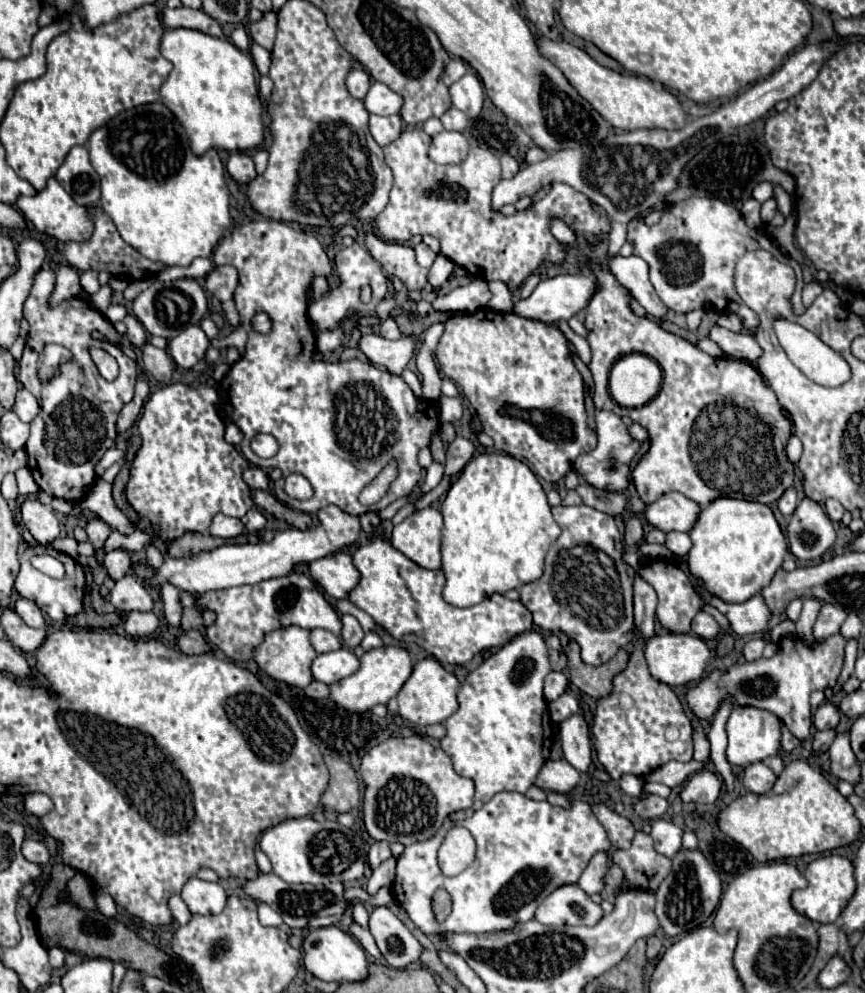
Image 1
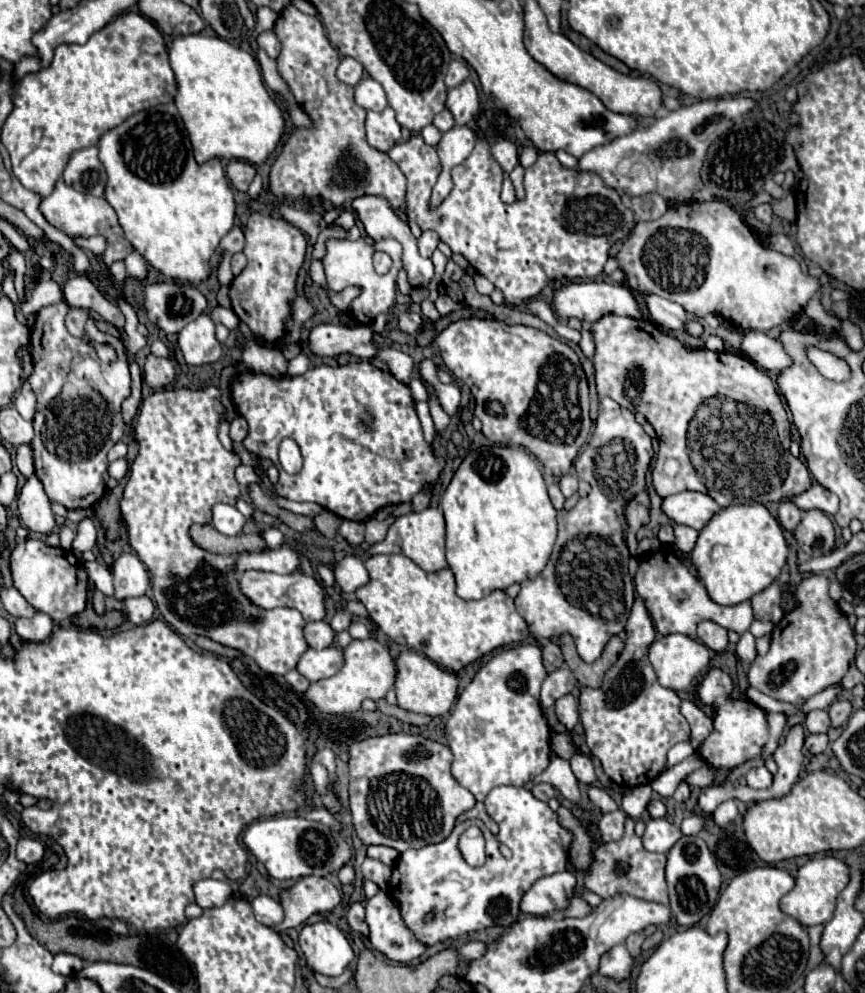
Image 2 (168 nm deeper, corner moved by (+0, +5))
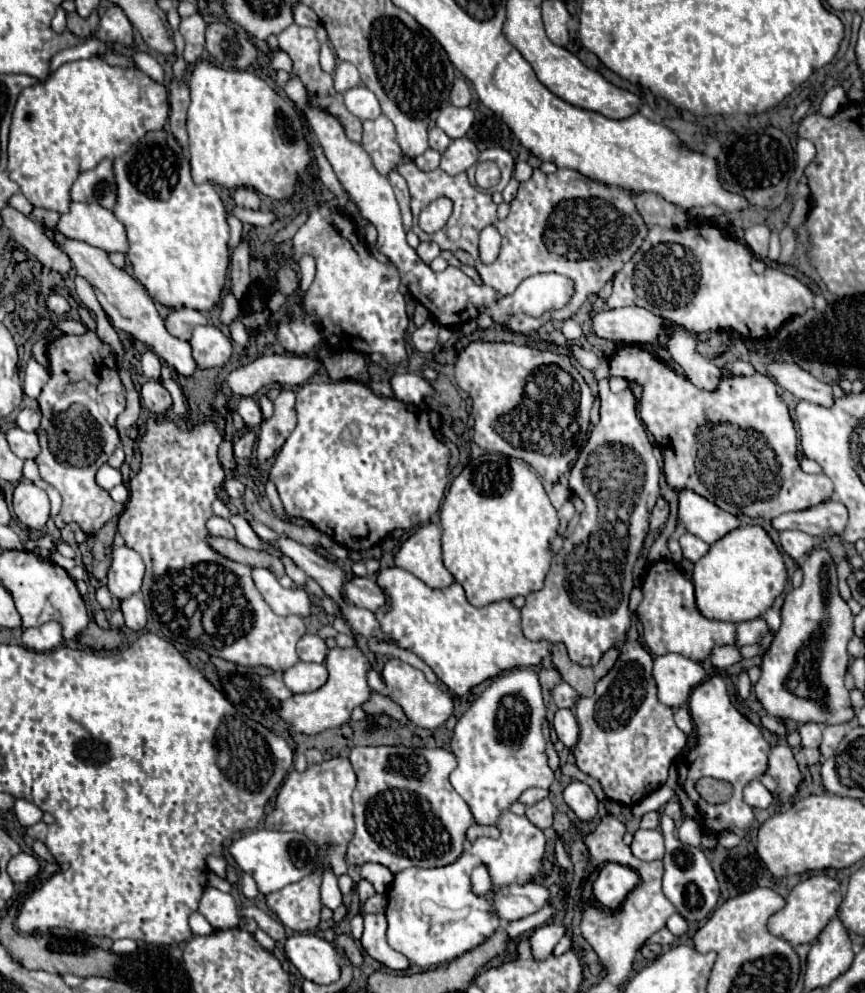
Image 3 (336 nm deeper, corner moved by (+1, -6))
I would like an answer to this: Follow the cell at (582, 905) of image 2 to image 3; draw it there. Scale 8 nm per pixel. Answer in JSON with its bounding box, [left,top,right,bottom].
[530,925,566,959]

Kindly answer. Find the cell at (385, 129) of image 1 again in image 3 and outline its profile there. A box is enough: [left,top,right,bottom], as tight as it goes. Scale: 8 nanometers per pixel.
[364,115,404,175]

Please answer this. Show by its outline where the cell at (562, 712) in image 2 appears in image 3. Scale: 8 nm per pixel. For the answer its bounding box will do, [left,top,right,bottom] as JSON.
[554,709,578,747]

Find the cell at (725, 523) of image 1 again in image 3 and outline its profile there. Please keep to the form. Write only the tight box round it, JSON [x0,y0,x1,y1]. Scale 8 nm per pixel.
[694,525,786,623]

